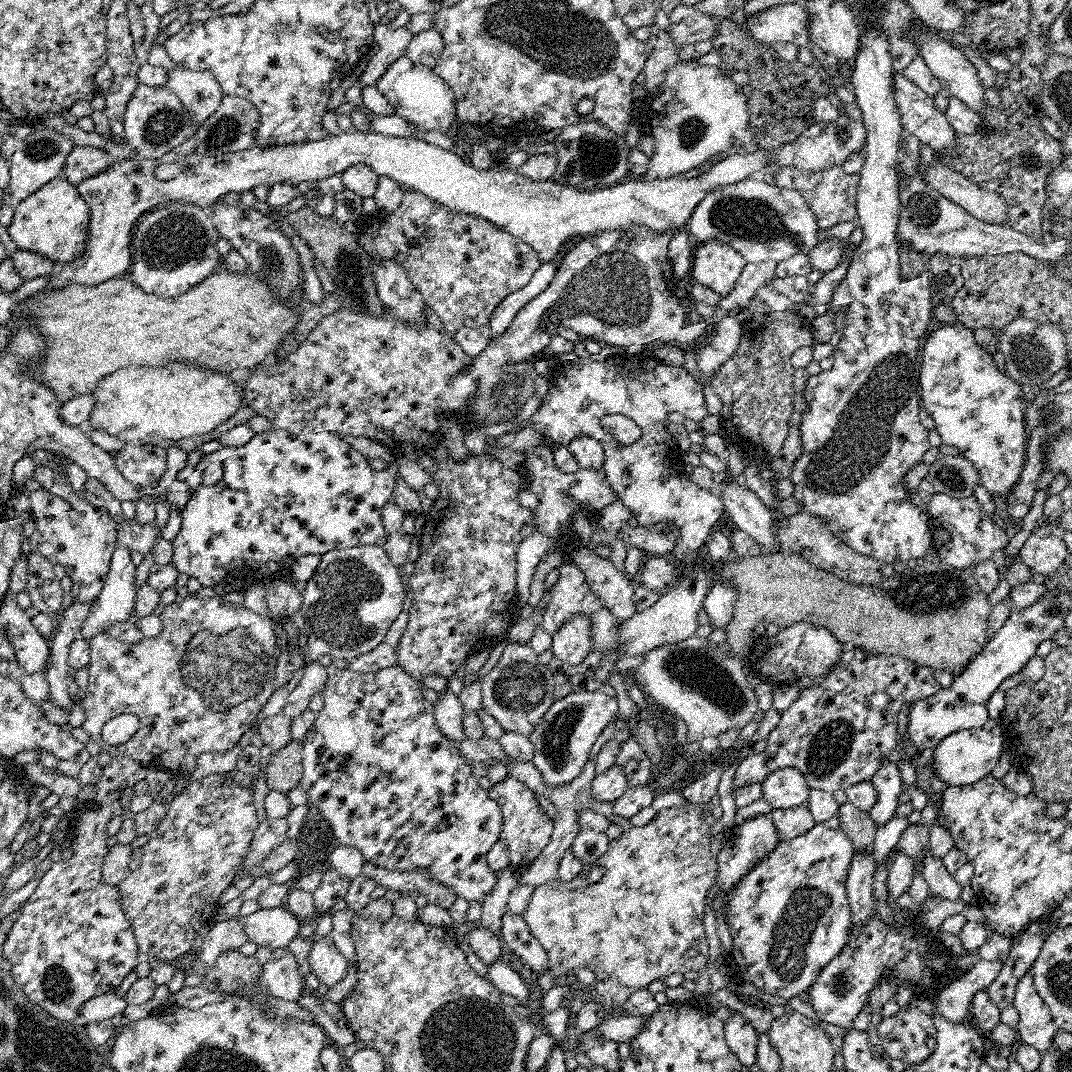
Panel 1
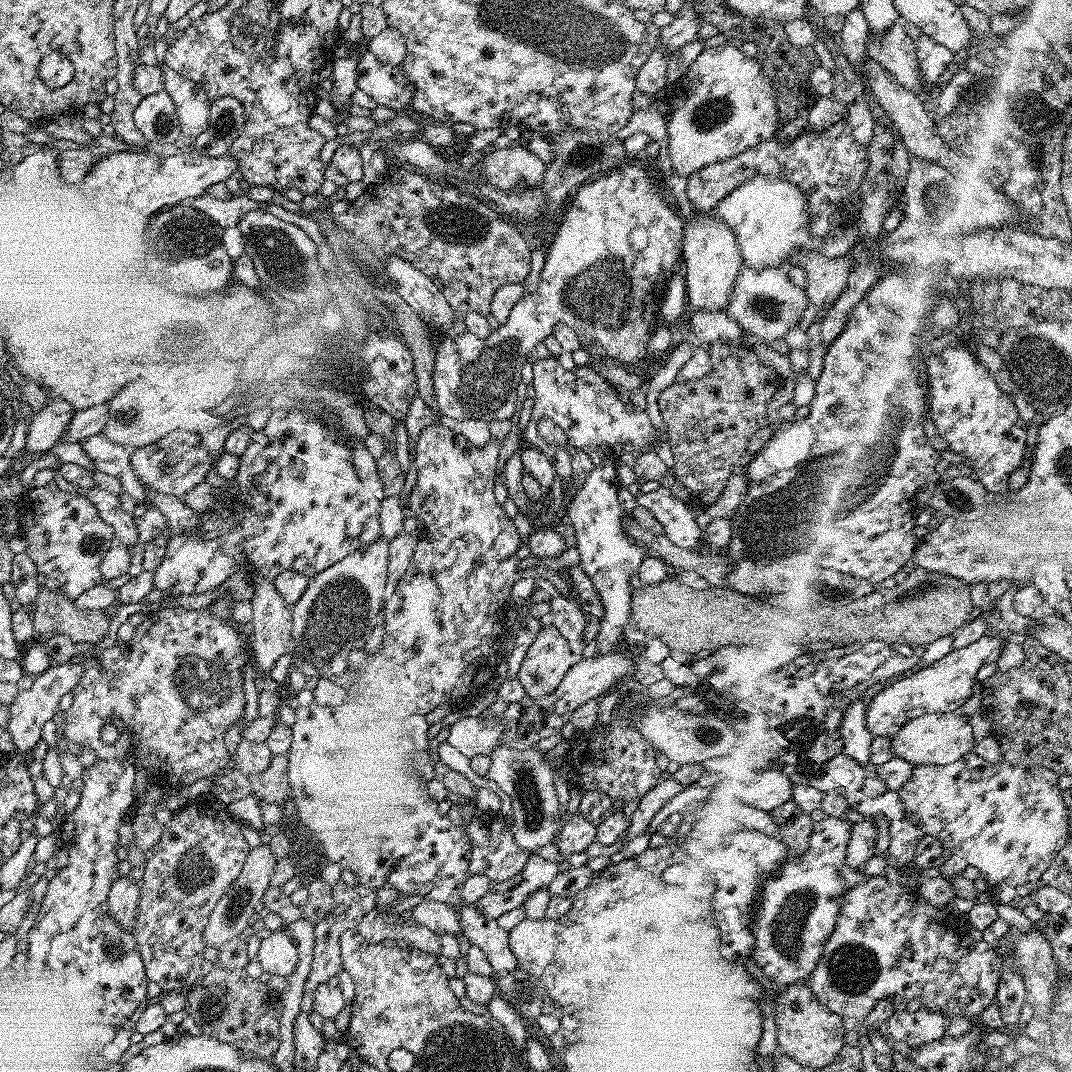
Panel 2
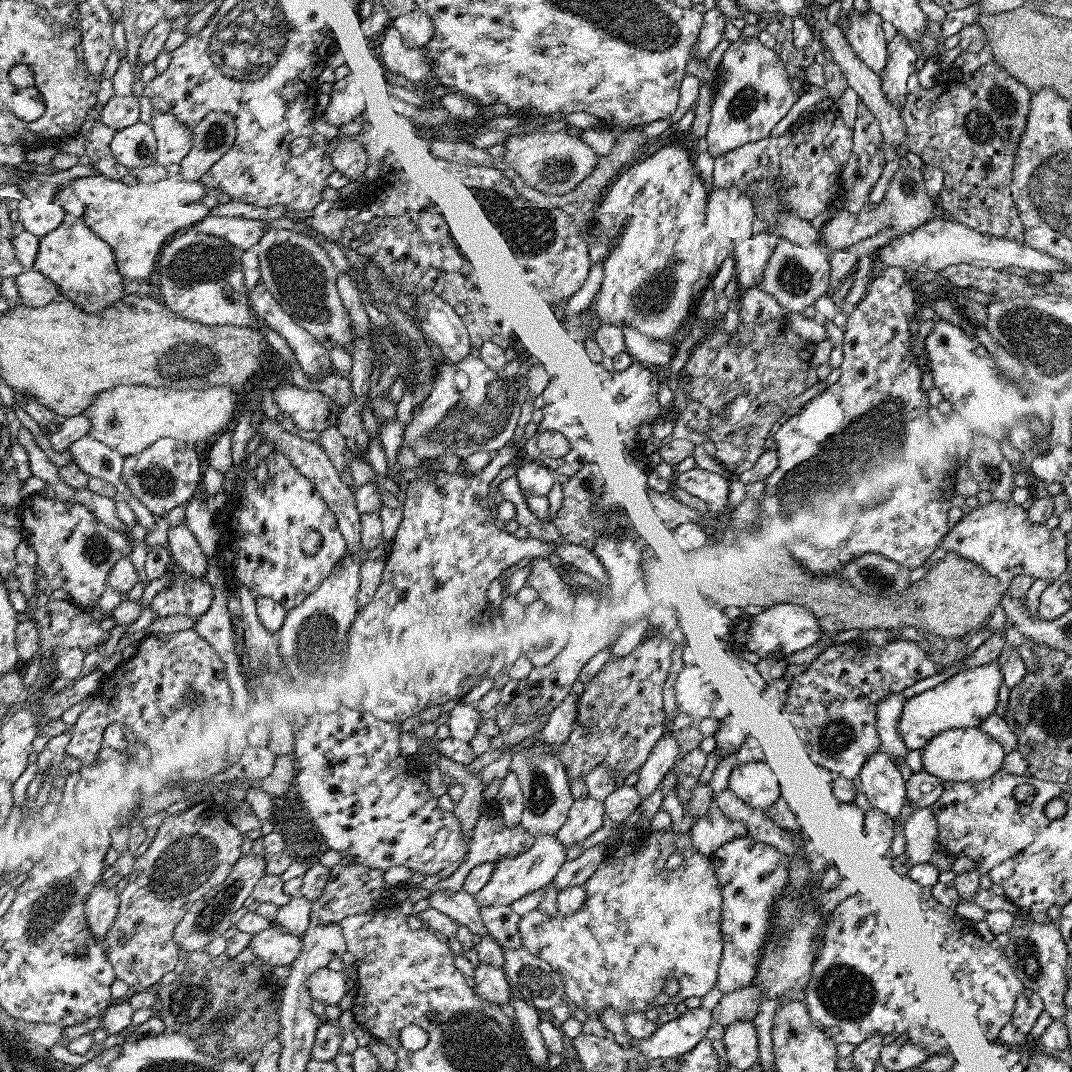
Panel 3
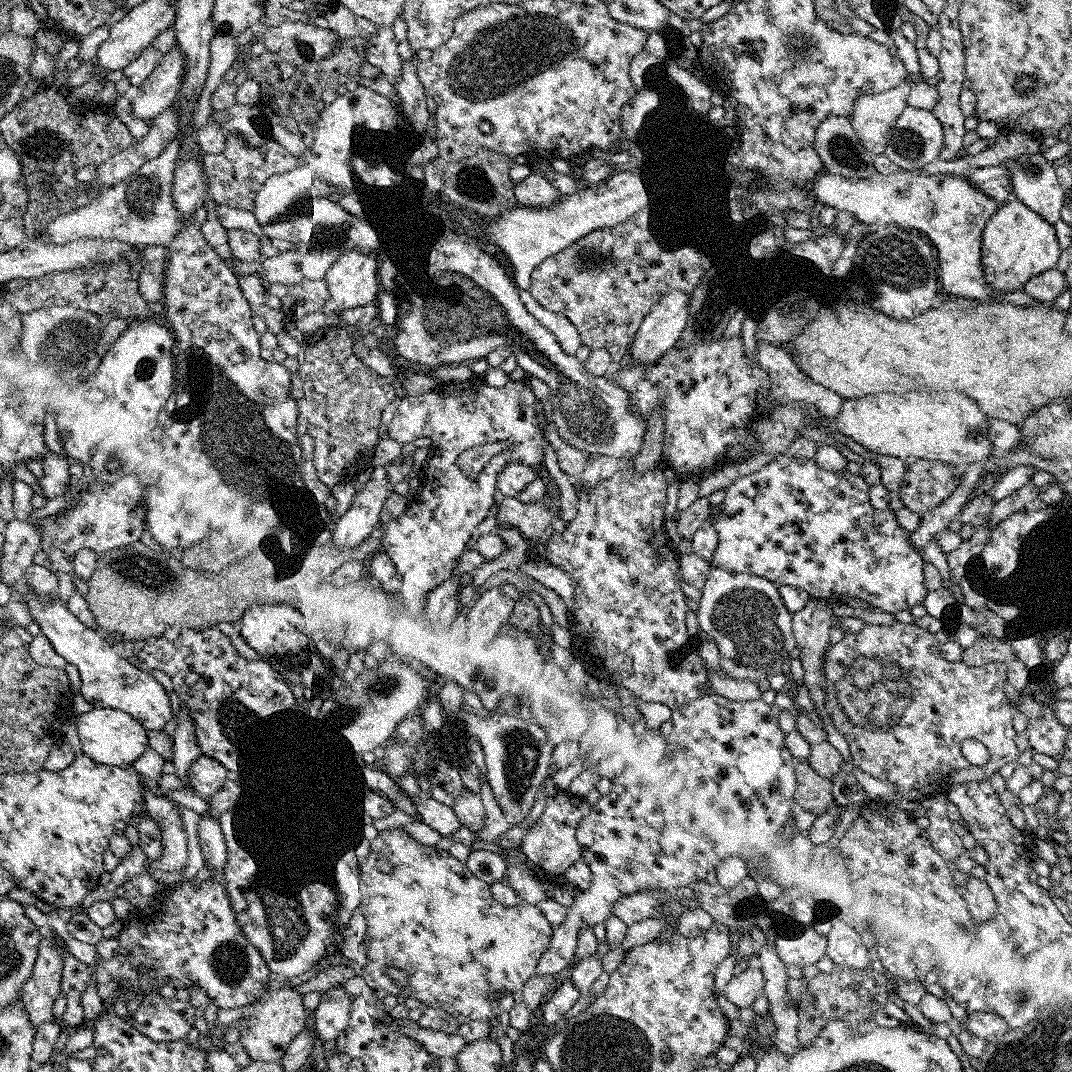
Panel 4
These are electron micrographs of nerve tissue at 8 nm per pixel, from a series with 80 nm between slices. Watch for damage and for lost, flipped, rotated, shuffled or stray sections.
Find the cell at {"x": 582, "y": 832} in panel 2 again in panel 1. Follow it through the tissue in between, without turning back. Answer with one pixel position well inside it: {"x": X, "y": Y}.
{"x": 608, "y": 786}

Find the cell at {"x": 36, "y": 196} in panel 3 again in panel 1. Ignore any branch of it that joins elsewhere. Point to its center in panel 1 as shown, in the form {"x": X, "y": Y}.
{"x": 84, "y": 163}

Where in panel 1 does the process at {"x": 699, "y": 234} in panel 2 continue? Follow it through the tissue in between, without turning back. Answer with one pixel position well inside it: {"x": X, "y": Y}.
{"x": 716, "y": 265}

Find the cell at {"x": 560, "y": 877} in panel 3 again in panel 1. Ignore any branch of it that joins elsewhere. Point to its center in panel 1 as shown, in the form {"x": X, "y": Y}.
{"x": 589, "y": 845}

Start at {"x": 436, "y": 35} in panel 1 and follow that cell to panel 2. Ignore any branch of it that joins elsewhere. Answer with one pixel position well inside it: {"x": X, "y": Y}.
{"x": 389, "y": 47}

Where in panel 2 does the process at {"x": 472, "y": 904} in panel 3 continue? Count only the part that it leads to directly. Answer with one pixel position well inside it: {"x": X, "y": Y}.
{"x": 442, "y": 918}

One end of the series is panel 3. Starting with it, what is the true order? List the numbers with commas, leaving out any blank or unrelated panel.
3, 2, 4, 1

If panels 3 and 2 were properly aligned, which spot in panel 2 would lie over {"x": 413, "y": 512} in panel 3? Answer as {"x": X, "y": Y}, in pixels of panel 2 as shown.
{"x": 426, "y": 468}

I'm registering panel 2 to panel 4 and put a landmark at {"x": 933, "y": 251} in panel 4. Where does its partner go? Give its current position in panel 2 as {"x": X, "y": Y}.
{"x": 148, "y": 228}

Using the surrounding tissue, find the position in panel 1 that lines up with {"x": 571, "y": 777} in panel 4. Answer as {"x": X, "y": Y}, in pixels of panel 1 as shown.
{"x": 504, "y": 761}

